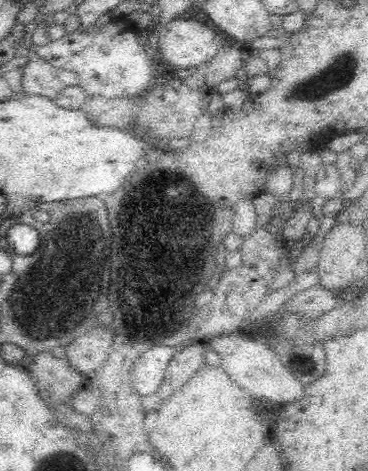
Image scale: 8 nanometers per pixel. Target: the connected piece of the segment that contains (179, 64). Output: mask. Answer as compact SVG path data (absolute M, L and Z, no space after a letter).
M176 18L159 27L160 62L173 69L205 66L226 42L204 23Z

